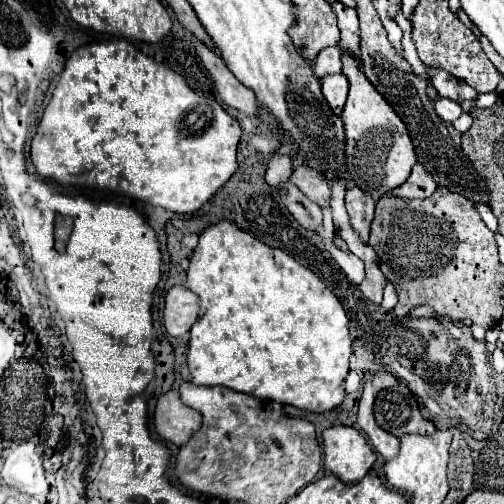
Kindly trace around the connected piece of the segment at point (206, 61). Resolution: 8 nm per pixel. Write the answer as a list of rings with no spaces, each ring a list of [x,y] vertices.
[[[195,39],[195,51],[197,51],[201,63],[207,67],[207,71],[215,79],[215,87],[219,91],[219,97],[227,105],[231,105],[231,107],[235,107],[235,109],[239,109],[243,113],[255,115],[259,111],[259,105],[255,101],[253,91],[247,89],[247,87],[243,87],[235,79],[235,75],[227,69],[227,65],[223,63],[223,59],[211,47],[207,47],[205,43],[201,43],[199,39]]]

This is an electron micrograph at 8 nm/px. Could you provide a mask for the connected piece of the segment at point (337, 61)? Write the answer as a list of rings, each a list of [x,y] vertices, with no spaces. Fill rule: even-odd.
[[[337,45],[321,49],[313,63],[313,71],[317,77],[323,77],[327,73],[341,73],[341,49]]]

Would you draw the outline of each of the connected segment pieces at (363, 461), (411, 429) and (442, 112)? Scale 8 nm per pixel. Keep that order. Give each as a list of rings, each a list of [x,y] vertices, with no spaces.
[[[329,427],[323,431],[325,467],[343,483],[361,481],[375,463],[375,451],[353,427]]]
[[[395,385],[379,391],[373,409],[377,425],[395,437],[409,433],[429,435],[435,431],[435,425],[423,419],[417,399],[405,385]]]
[[[445,97],[439,99],[435,111],[445,123],[453,123],[463,113],[463,109],[461,109],[461,105],[457,101],[451,101],[451,99],[445,99]]]

